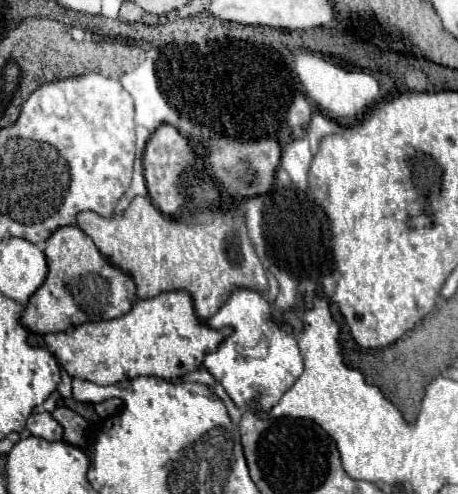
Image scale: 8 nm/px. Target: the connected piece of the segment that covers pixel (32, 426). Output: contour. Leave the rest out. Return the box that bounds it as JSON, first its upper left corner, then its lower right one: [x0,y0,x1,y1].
[27,413,63,439]

